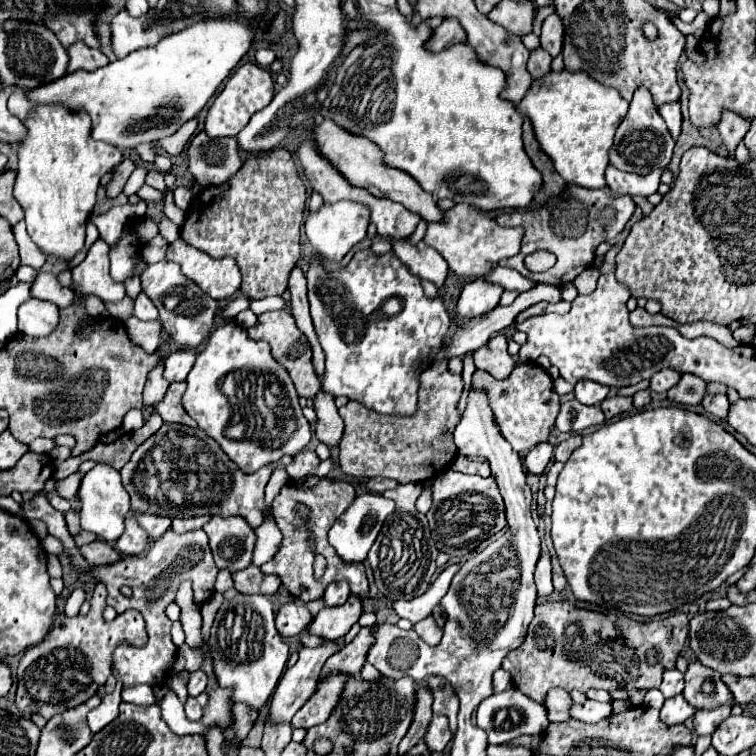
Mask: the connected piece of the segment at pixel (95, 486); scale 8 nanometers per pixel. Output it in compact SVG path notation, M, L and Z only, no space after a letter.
M97 465L89 473L85 473L81 487L79 487L79 499L81 499L81 527L85 531L95 533L99 539L107 543L115 543L123 535L123 521L129 515L129 495L121 485L119 473L113 467Z

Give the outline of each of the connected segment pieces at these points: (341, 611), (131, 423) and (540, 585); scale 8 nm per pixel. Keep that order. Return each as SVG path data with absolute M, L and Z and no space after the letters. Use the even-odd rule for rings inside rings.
M351 595L345 605L339 607L325 607L315 615L313 623L309 625L309 633L321 639L341 639L347 631L359 621L363 615L363 601L359 595Z
M133 409L125 415L123 419L123 431L133 431L133 429L139 429L143 425L143 417L141 417L141 411Z
M541 551L541 559L537 561L537 567L535 567L535 585L537 585L537 593L541 597L553 593L553 583L551 583L551 557L545 551Z

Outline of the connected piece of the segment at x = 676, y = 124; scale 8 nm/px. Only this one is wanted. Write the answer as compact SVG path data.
M679 101L659 107L659 113L661 113L661 117L665 119L665 123L667 123L671 135L677 139L679 133L681 133L681 107L679 107Z

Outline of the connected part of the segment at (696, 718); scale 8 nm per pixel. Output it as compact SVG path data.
M731 701L715 707L715 709L699 709L693 715L693 725L695 725L695 733L697 735L711 735L711 731L715 731L717 723L721 723L723 719L727 719L731 714Z

